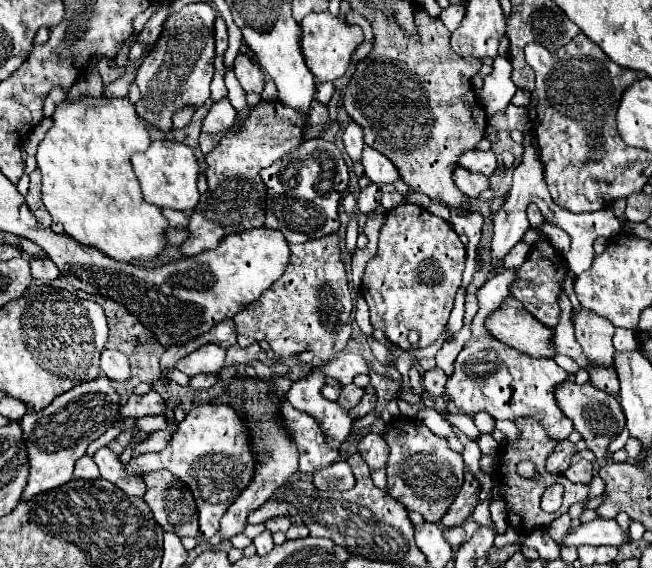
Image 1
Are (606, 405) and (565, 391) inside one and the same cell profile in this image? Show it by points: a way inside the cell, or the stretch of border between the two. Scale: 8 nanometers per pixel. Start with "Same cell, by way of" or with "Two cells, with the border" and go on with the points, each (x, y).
Same cell, by way of (570, 401)

